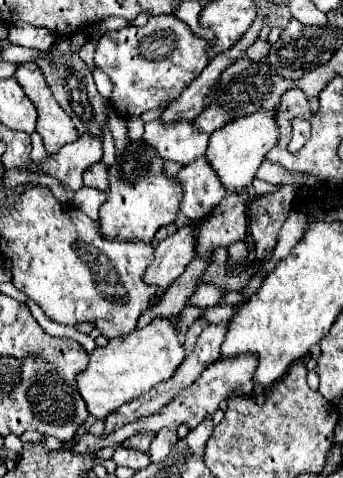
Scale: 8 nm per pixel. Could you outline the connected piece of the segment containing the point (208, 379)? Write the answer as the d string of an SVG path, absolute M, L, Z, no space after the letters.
M239 353L239 355L231 355L231 357L219 357L215 363L211 363L211 365L199 375L199 379L197 379L193 385L185 387L185 389L183 389L171 403L167 403L159 413L149 415L149 417L145 417L145 419L141 419L141 421L129 423L129 425L125 425L125 427L121 427L121 429L117 429L117 431L113 431L111 435L105 435L105 437L95 437L95 435L91 435L91 433L85 433L85 435L79 439L79 443L73 447L73 451L75 451L75 453L87 453L87 451L99 451L99 449L103 449L103 447L107 447L107 445L119 445L119 443L123 443L127 437L131 437L131 435L137 433L137 431L153 431L153 433L157 433L157 431L163 429L163 427L167 427L167 429L177 429L177 425L181 425L181 423L185 423L189 429L193 429L195 425L201 423L201 419L213 415L213 413L217 411L219 403L221 403L225 397L229 397L231 391L237 389L237 391L241 391L241 393L245 393L245 395L251 395L251 393L253 393L253 373L255 373L255 369L257 369L257 353Z

